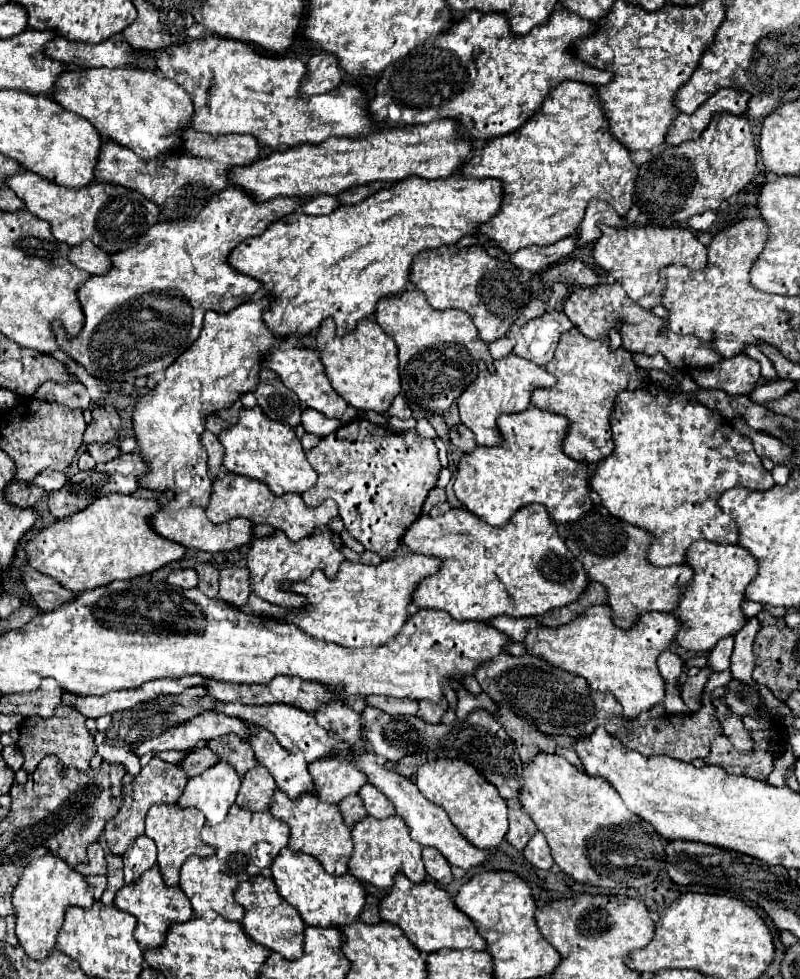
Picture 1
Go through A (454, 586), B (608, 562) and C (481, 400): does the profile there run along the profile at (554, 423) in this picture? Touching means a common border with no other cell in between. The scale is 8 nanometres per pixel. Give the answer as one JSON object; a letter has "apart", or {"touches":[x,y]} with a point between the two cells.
{"A":{"touches":[512,515]},"B":{"touches":[582,515]},"C":{"touches":[499,428]}}

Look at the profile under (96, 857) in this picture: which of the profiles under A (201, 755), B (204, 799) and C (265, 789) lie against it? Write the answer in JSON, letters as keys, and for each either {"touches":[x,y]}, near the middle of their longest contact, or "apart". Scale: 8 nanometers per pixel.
{"A":"apart","B":"apart","C":"apart"}

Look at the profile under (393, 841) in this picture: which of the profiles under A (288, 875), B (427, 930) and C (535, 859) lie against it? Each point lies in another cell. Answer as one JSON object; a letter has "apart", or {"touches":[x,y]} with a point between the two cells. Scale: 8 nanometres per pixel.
{"A":{"touches":[356,877]},"B":{"touches":[406,876]},"C":"apart"}

